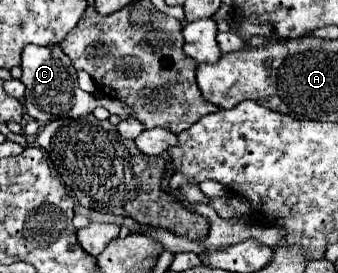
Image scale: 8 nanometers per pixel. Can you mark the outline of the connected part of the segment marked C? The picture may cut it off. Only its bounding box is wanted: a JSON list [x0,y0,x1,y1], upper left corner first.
[20,44,98,124]

